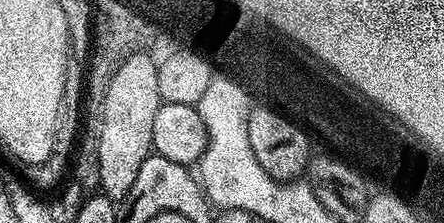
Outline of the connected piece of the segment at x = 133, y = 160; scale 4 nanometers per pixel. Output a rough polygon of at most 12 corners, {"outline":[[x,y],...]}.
{"outline":[[127,62],[111,85],[100,189],[131,196],[163,104],[158,71]]}

